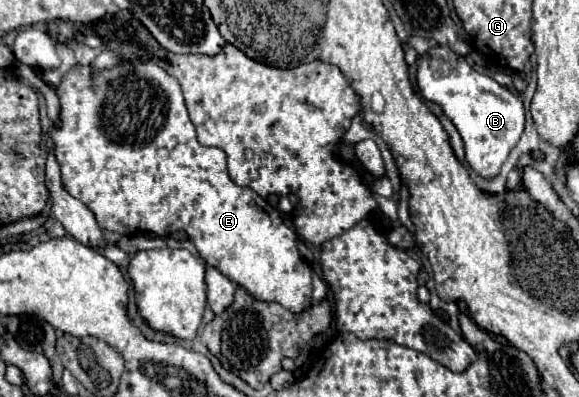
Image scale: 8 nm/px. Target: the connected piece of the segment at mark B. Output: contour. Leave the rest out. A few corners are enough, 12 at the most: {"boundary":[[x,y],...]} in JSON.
{"boundary":[[445,44],[417,62],[417,86],[493,180],[519,142],[525,106]]}

